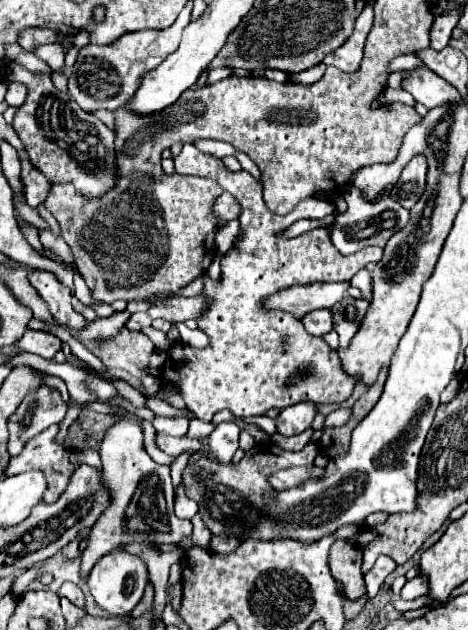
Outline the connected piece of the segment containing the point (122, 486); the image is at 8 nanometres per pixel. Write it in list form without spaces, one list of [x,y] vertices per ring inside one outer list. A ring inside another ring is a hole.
[[[132,411],[126,415],[112,415],[114,423],[106,429],[100,443],[100,457],[104,465],[104,487],[110,491],[110,505],[98,521],[88,531],[88,545],[82,551],[80,577],[86,579],[94,563],[116,549],[118,545],[130,541],[152,541],[152,543],[172,543],[178,545],[184,537],[192,535],[192,523],[182,521],[174,515],[174,487],[170,479],[170,467],[154,463],[144,447],[142,417]]]

